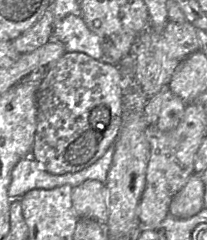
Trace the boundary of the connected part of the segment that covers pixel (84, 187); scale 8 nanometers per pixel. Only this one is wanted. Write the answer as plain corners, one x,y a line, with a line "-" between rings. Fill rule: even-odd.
86,180
72,188
72,206
81,218
106,223
109,216
107,188
98,180

